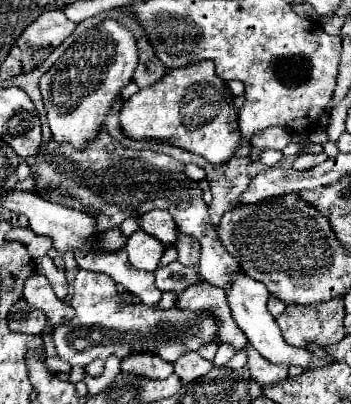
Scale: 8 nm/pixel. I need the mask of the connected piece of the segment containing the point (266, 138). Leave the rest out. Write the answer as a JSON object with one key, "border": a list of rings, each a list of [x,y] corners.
{"border":[[[274,126],[270,130],[264,130],[262,134],[258,134],[256,138],[252,138],[252,160],[258,160],[260,150],[264,148],[274,148],[274,150],[284,150],[288,144],[292,142],[292,134],[288,134],[286,128],[282,126]]]}

